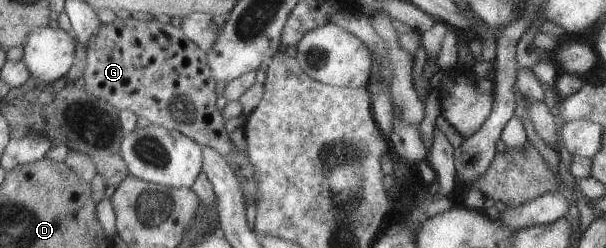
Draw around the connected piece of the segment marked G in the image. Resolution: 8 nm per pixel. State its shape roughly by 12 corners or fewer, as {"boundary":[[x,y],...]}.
{"boundary":[[156,18],[101,24],[91,96],[255,170],[229,140],[206,52]]}

